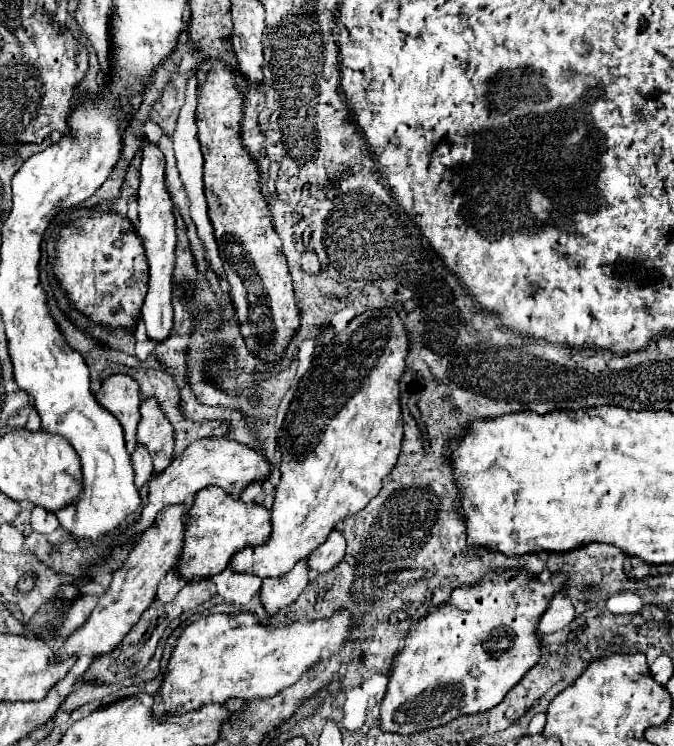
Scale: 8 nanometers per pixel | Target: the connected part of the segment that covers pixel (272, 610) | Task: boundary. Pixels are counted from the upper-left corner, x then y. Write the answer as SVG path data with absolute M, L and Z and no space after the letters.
M307 559L299 561L293 567L293 571L289 571L287 575L281 575L277 579L273 579L273 577L263 579L263 585L259 589L259 597L261 597L261 605L265 607L267 615L273 617L283 607L295 603L307 583L309 583Z

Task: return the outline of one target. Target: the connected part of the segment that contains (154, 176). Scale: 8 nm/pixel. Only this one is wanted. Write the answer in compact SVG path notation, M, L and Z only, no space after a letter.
M143 141L143 163L141 163L141 185L139 185L139 235L143 237L147 259L149 259L149 293L143 303L141 319L147 329L147 337L155 343L165 341L173 329L173 269L175 269L175 217L173 201L165 187L165 159L155 143Z

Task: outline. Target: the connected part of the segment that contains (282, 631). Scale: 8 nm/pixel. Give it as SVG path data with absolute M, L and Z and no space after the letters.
M341 611L331 619L299 621L299 623L289 623L287 627L263 627L257 621L253 621L251 613L201 617L199 621L187 625L185 631L181 633L171 653L167 671L163 675L163 683L155 693L155 703L151 713L155 715L157 721L163 721L169 715L185 715L209 703L223 705L229 699L249 701L249 699L275 697L279 691L293 685L317 661L333 653L339 653L349 637L351 631L349 623L351 623L351 615L347 615L347 611Z

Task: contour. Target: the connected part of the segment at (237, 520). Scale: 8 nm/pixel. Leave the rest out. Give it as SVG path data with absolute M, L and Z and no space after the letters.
M205 487L195 495L189 507L189 519L185 523L185 539L183 553L175 565L179 575L185 581L209 579L231 563L233 555L251 545L263 545L267 535L271 535L271 517L263 505L243 503L241 499L233 499L219 487Z

